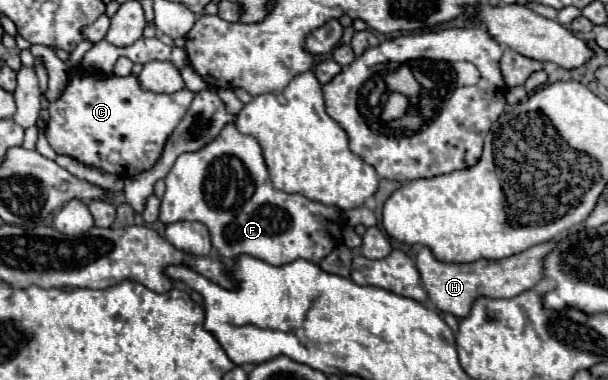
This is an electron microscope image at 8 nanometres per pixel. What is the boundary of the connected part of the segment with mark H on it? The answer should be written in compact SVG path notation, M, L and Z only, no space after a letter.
M538 244L520 254L502 258L502 260L478 260L472 264L446 264L432 256L428 248L422 248L416 256L416 268L420 272L424 290L432 306L442 314L454 314L456 318L466 318L476 298L512 298L528 288L532 288L542 278L542 260L544 254L552 250L552 244Z

